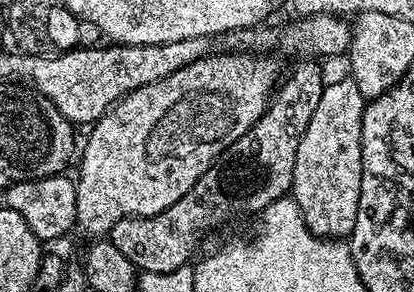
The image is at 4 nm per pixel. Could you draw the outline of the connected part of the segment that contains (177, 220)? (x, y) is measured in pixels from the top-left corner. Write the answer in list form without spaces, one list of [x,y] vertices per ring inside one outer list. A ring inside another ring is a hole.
[[[273,96],[267,111],[254,127],[216,158],[178,203],[153,217],[127,217],[114,223],[110,239],[137,270],[169,273],[184,269],[198,241],[196,227],[206,231],[240,214],[249,203],[256,211],[262,211],[270,203],[289,194],[298,144],[313,118],[313,111],[306,105],[304,109],[300,99],[279,97]]]

